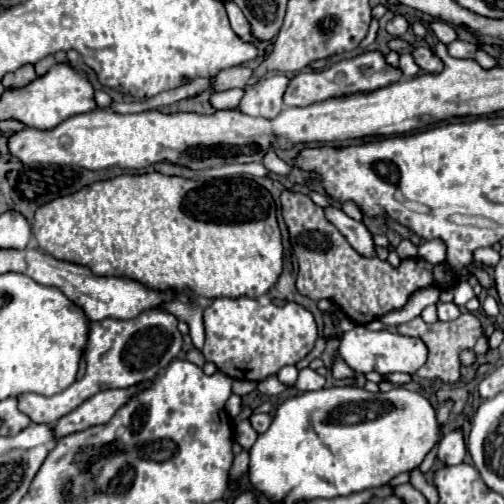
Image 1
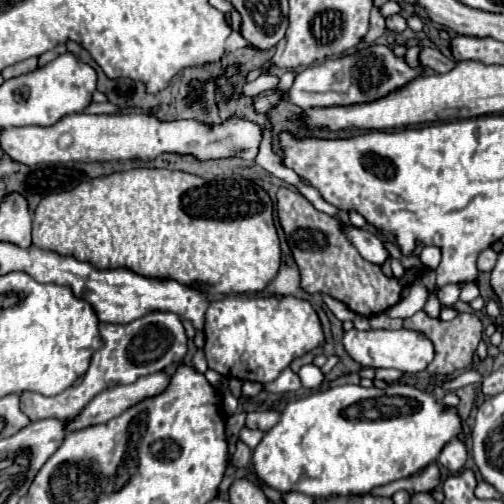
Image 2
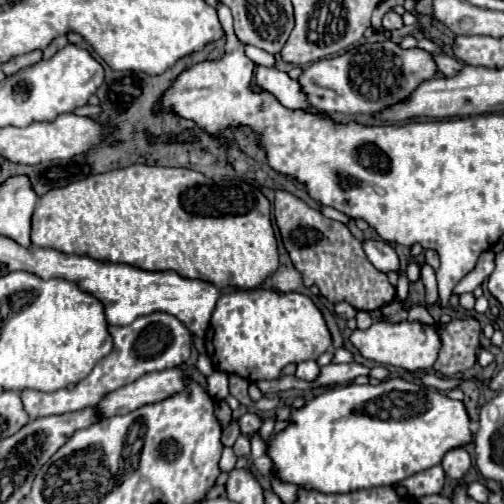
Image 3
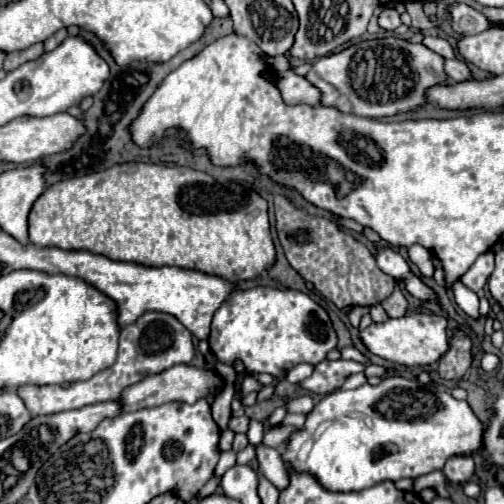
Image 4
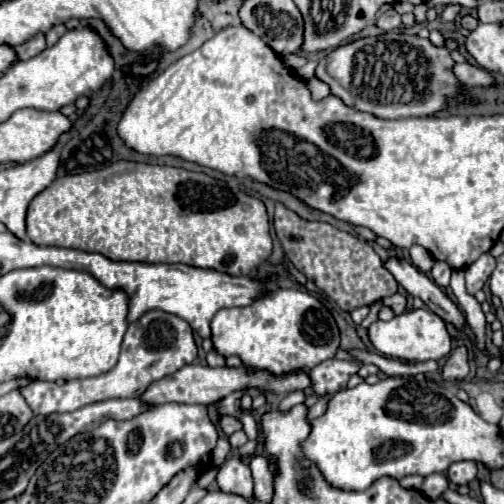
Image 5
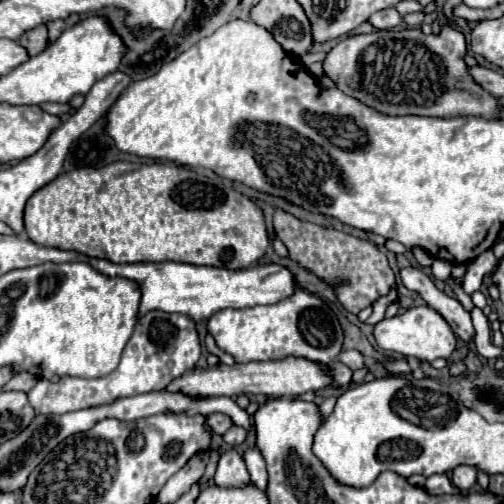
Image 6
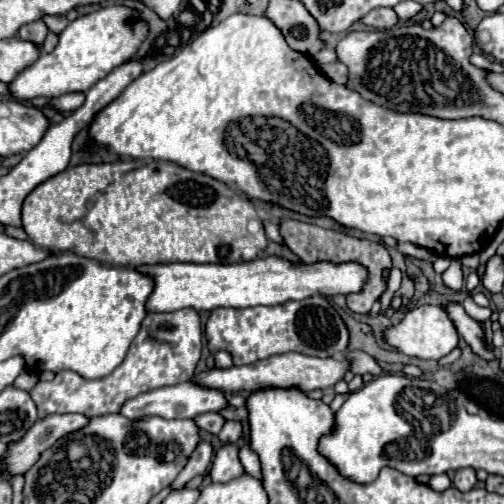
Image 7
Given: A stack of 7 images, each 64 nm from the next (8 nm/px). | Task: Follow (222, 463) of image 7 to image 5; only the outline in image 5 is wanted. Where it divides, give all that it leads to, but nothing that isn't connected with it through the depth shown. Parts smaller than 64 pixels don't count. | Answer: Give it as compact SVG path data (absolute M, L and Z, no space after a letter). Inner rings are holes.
M228 456L226 462L222 464L218 478L218 486L222 492L228 494L238 494L246 498L248 502L254 500L254 480L252 480L252 470L246 462L238 460L236 456Z

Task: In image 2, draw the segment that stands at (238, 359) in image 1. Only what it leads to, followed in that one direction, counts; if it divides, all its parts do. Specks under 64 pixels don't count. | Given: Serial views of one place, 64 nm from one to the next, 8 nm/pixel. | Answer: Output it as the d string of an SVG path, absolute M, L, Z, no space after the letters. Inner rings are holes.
M232 294L210 302L204 322L208 366L226 378L272 382L290 366L294 358L304 356L324 344L324 334L314 308L306 300L292 296L250 296ZM238 374L238 376L228 376Z

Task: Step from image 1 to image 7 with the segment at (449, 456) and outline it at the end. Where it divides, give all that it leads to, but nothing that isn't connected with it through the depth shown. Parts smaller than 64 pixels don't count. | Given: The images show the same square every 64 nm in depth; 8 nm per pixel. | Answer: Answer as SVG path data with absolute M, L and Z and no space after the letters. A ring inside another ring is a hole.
M462 468L462 470L456 470L456 476L452 480L452 484L460 490L460 492L468 492L476 486L476 470L474 468Z

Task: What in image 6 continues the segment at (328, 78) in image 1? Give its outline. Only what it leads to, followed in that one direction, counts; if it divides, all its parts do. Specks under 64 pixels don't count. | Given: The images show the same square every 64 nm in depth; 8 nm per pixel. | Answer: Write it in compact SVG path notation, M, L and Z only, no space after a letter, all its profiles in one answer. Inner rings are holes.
M444 26L438 36L424 36L418 28L404 28L404 30L386 30L386 32L374 32L374 34L358 34L348 36L340 40L324 58L322 68L324 74L348 96L356 98L364 106L388 114L388 116L406 116L406 114L418 114L418 116L460 116L460 114L472 114L472 116L484 116L484 118L498 118L500 106L496 104L494 96L484 92L478 84L472 84L468 80L468 66L462 62L462 56L466 54L466 40L460 30L454 30L450 26Z

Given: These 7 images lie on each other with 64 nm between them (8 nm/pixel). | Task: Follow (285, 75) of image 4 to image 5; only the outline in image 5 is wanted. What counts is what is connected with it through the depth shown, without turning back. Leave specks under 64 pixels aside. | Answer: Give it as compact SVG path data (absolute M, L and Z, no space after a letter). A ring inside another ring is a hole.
M296 74L296 78L298 78L300 82L304 82L304 86L310 90L310 94L312 94L312 98L314 98L314 100L322 100L322 98L326 98L326 96L330 94L330 88L328 88L324 82L316 80L316 78L310 78L310 80L302 80L298 74Z

